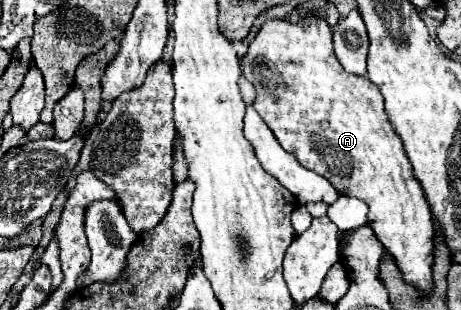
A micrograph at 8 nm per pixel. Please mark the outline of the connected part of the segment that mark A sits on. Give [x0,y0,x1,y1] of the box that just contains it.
[240,16,434,294]

